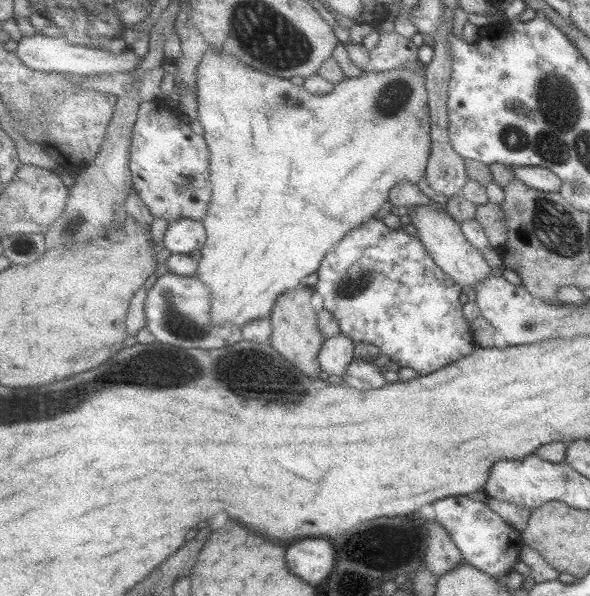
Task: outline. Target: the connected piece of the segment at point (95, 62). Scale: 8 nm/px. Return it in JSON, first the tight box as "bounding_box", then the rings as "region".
{"bounding_box":[16,33,143,76],"region":[[[36,33],[34,36],[23,37],[17,44],[16,53],[31,69],[47,73],[79,74],[85,76],[113,75],[115,73],[131,73],[143,62],[133,48],[125,48],[120,53],[111,53],[101,48],[79,46],[70,43],[63,37],[49,38]]]}

